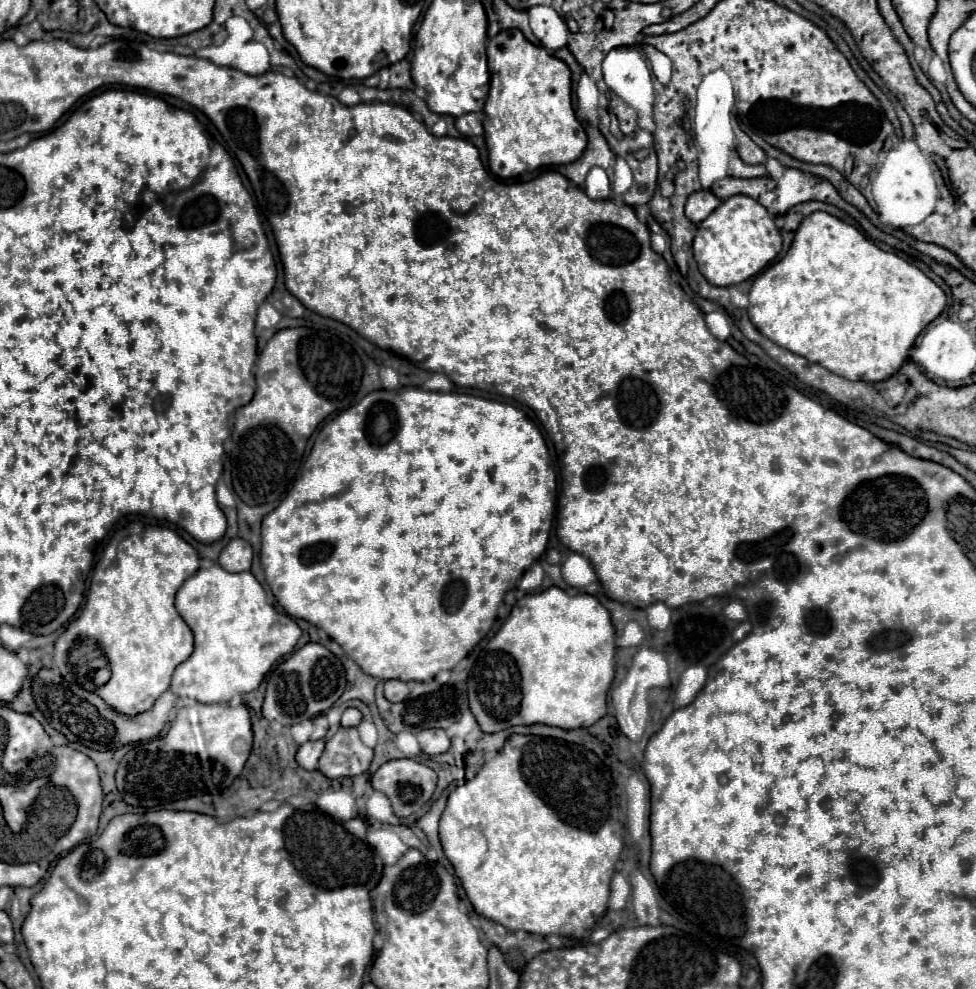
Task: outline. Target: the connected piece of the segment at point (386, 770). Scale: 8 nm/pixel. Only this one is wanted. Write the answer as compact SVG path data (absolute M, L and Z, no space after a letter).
M391 760L373 776L373 788L387 794L399 818L415 814L435 792L437 774L415 760Z

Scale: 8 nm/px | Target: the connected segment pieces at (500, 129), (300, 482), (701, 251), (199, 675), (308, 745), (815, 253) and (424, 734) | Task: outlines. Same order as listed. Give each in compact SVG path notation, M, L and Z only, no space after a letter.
M503 30L489 40L489 96L483 108L484 138L489 148L489 168L499 178L515 178L519 174L537 170L541 166L556 166L575 162L585 146L587 134L573 110L571 98L571 72L567 64L549 52L543 46L531 44L519 30Z
M421 388L375 390L359 404L325 422L291 492L263 518L261 564L265 580L289 616L323 628L373 678L397 678L403 682L433 680L437 672L451 670L461 662L489 634L505 592L515 588L519 576L541 558L549 540L557 496L557 478L545 440L523 410L505 402L457 392L427 392Z
M731 196L701 224L693 240L693 256L701 274L713 286L733 286L759 274L781 252L781 234L773 216L751 196Z
M219 564L201 568L191 578L187 578L177 592L175 608L195 636L195 650L191 658L175 668L171 680L171 692L185 700L203 704L227 704L237 694L257 690L271 666L285 654L291 654L301 636L301 628L287 614L277 612L277 608L269 604L263 586L251 572L231 574Z
M317 740L317 742L305 742L303 746L299 746L297 752L297 762L299 766L303 766L305 770L315 770L317 762L321 758L325 750L325 740Z
M813 212L799 224L789 252L753 280L747 314L753 326L781 348L847 380L881 382L907 362L915 338L945 310L945 304L945 292L917 266L881 250L855 226L827 212Z
M441 728L421 730L421 732L417 734L417 742L419 742L421 750L423 750L425 754L429 754L429 756L447 752L447 750L449 750L449 744L451 744L449 736L447 736L445 730L441 730Z

